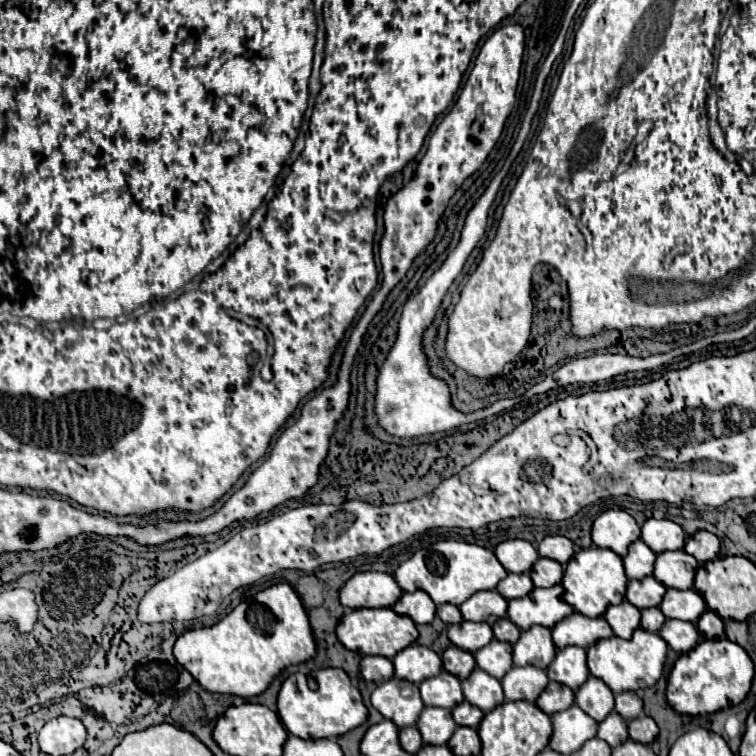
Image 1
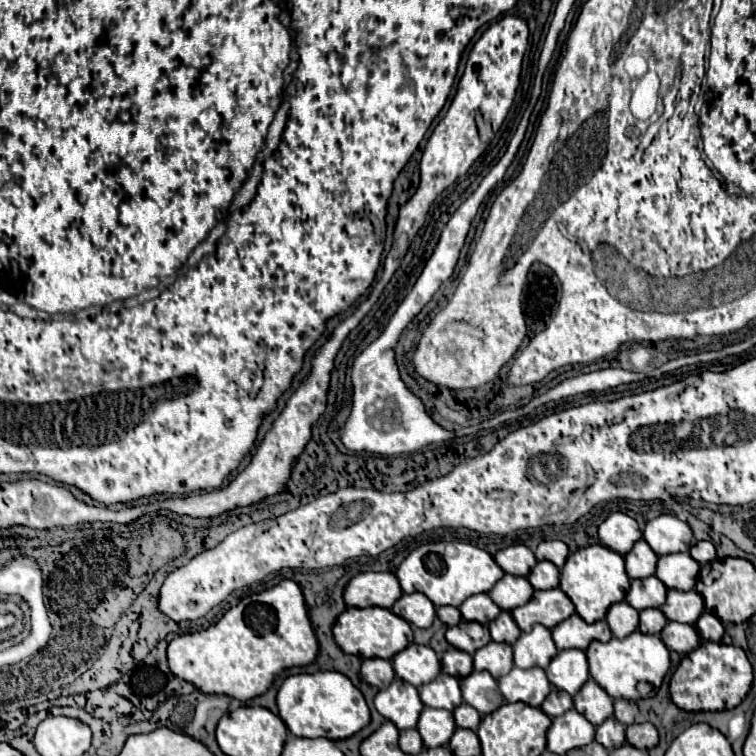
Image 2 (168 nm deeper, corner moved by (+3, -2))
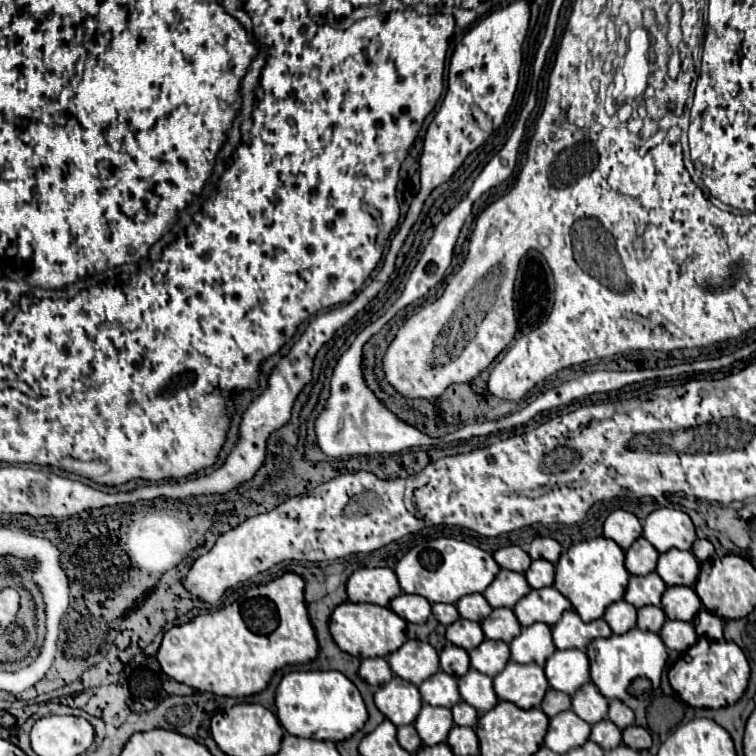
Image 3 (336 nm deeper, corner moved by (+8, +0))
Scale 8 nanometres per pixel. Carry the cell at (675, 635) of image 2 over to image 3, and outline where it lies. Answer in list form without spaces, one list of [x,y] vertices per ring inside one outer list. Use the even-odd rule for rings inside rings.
[[[666,621],[660,631],[660,637],[668,649],[674,649],[678,653],[684,653],[686,649],[690,649],[690,645],[698,641],[694,625],[684,621]]]

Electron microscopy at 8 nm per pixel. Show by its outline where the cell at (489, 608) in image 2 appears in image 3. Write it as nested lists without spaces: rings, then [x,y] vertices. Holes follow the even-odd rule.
[[[482,593],[464,595],[464,597],[456,603],[456,609],[458,609],[458,613],[460,613],[464,619],[470,619],[470,621],[482,621],[482,619],[486,619],[486,617],[492,613],[492,607],[488,605],[488,601],[484,599]]]

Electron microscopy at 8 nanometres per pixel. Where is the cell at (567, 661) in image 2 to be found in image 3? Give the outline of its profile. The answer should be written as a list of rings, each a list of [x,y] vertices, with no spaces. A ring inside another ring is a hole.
[[[580,649],[556,651],[544,669],[550,687],[568,695],[574,695],[576,689],[590,681],[590,661]]]

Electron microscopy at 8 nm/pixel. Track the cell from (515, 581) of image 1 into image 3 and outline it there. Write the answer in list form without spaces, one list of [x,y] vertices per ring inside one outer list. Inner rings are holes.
[[[500,569],[498,577],[484,591],[484,597],[492,607],[512,609],[528,591],[530,591],[530,585],[522,573]]]

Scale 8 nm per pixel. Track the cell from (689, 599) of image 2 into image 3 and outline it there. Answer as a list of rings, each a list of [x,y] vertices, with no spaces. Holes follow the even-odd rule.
[[[674,585],[674,587],[668,587],[662,595],[662,609],[668,619],[690,623],[702,611],[702,607],[704,605],[692,587]]]

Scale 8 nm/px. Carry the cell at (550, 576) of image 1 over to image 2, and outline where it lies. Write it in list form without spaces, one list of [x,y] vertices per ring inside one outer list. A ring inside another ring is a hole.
[[[539,561],[531,569],[527,579],[535,589],[555,589],[559,585],[559,569],[553,563]]]

